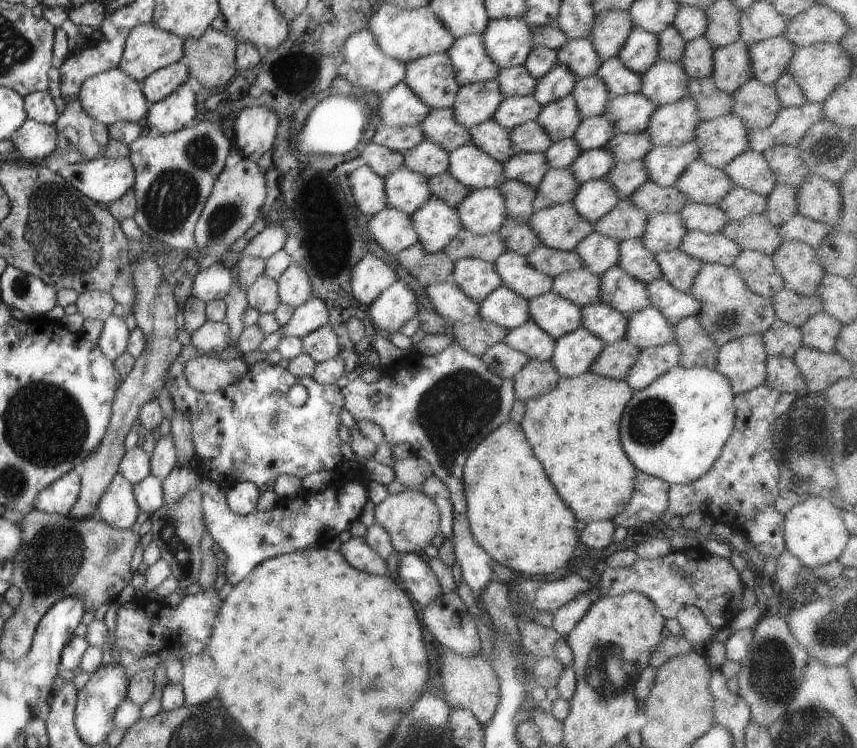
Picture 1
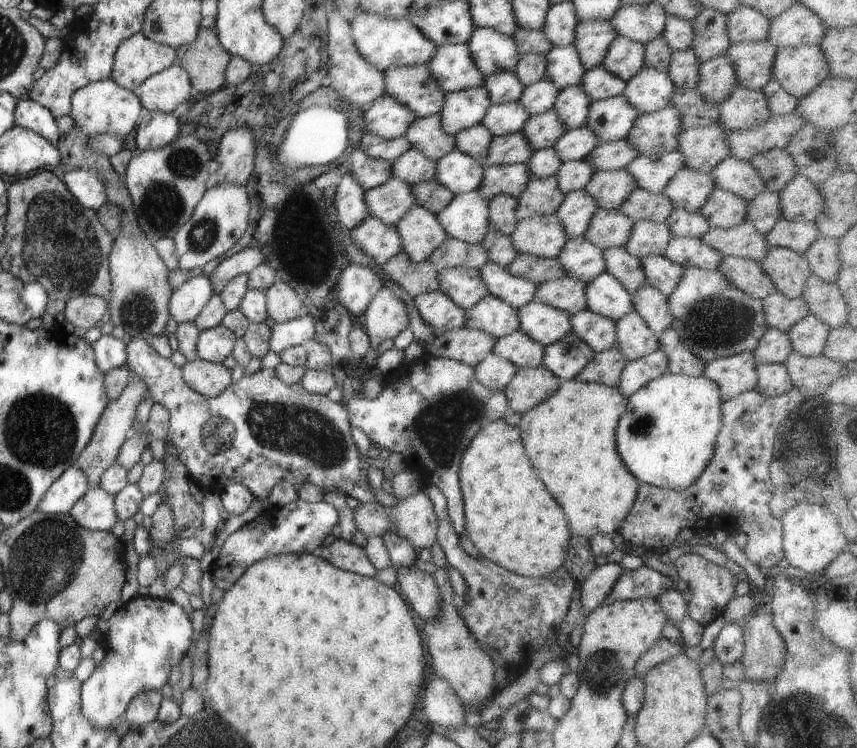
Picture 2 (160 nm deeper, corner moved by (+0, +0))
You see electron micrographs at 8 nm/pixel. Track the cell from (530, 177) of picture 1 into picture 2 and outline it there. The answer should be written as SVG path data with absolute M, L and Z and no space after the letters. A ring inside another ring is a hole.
M527 164L492 165L485 168L482 182L476 192L487 201L498 195L508 195L518 199L523 194L526 183L532 178Z

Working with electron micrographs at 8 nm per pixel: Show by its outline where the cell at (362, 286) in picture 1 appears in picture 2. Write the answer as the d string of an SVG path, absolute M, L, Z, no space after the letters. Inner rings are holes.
M350 263L337 278L335 295L352 316L360 316L382 287L383 282L373 270Z

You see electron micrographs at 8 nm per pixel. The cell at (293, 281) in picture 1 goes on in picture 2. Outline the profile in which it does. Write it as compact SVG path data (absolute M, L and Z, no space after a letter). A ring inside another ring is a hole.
M278 281L265 290L267 313L277 323L287 323L307 314L303 299L284 281Z

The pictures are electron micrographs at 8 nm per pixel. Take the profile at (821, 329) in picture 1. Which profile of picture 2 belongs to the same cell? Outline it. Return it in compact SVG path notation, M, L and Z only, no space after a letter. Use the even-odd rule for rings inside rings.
M808 315L787 330L793 351L805 357L822 355L830 327L817 316Z

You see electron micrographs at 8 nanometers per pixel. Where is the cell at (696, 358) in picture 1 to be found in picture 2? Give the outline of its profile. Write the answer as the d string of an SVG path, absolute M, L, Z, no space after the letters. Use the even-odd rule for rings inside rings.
M668 327L658 334L658 340L659 349L667 354L668 372L691 377L699 377L703 374L705 362L686 348L672 327Z

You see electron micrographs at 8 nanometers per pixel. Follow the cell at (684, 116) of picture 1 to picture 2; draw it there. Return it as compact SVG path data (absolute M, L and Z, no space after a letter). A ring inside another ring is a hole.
M674 106L640 114L626 140L640 155L661 156L676 151L682 131L680 117L680 111Z

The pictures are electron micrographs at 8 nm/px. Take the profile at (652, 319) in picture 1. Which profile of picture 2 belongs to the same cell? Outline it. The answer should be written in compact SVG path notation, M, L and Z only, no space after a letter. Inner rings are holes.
M634 309L615 323L616 347L627 362L659 349L658 335L648 328Z

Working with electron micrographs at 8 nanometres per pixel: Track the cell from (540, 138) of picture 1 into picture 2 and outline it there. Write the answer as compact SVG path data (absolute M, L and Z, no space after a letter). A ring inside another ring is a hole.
M521 132L505 134L492 139L486 158L480 164L484 168L492 165L524 164L533 152L528 139Z

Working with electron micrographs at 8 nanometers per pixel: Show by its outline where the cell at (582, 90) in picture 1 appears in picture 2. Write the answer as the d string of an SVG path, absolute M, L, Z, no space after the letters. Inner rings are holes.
M580 85L560 90L552 109L556 111L565 131L584 126L591 108L591 100Z

